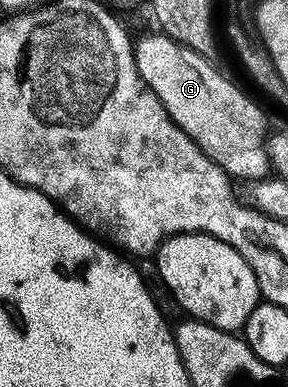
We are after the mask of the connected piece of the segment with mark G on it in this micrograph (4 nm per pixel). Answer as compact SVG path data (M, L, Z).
M164 33L145 35L136 40L133 56L135 65L139 69L141 79L159 97L159 101L167 109L169 119L187 137L191 137L199 145L199 149L211 161L215 161L226 175L234 180L250 181L264 179L270 174L271 160L267 150L267 130L265 131L265 115L261 107L249 95L244 95L227 76L221 71L216 71L209 64L210 60L204 55L195 53L190 47L175 42L172 37Z

